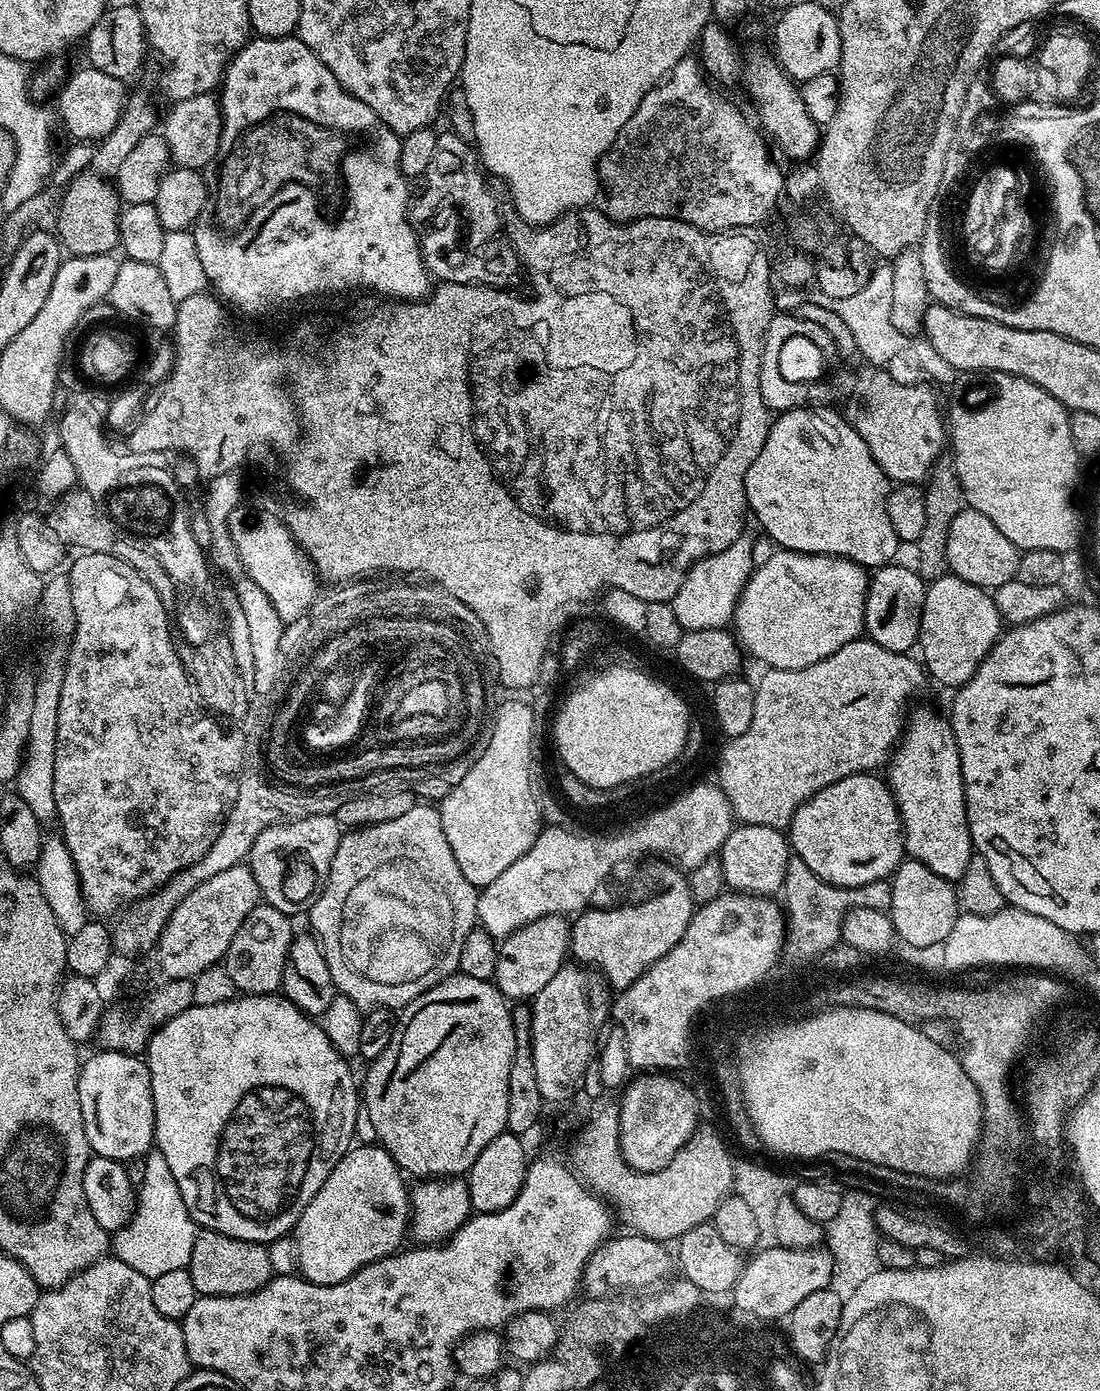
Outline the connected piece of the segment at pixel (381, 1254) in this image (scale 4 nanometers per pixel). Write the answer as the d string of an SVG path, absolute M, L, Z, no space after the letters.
M360 1144L349 1148L348 1153L336 1163L334 1170L330 1170L330 1178L326 1178L326 1182L322 1182L322 1190L318 1190L318 1194L314 1194L314 1198L310 1198L306 1210L302 1210L302 1216L298 1218L296 1223L294 1245L299 1275L312 1284L337 1284L346 1278L350 1278L366 1265L373 1264L376 1260L393 1256L396 1252L401 1251L403 1244L400 1243L403 1242L404 1236L406 1240L406 1233L410 1228L410 1188L407 1183L404 1185L404 1180L406 1181L405 1173L401 1172L400 1167L396 1165L396 1159L385 1148L376 1144Z

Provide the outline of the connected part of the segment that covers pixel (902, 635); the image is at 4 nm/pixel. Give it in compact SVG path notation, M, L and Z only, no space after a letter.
M901 562L884 564L871 573L868 582L868 601L864 611L864 630L867 639L873 640L891 652L911 653L920 643L922 602L926 581L915 567Z

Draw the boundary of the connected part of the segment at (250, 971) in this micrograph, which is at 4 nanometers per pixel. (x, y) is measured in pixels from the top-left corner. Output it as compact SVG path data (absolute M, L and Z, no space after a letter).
M263 902L246 914L246 922L238 926L238 934L234 934L234 942L230 942L222 961L226 974L230 974L230 979L234 981L237 993L270 996L281 991L294 935L292 924L293 921L285 912Z

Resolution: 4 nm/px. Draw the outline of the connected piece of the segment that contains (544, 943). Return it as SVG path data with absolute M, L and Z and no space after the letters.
M567 915L538 918L514 930L514 934L503 937L498 944L500 957L494 977L496 987L509 1001L531 1001L569 959L571 946L572 926Z

